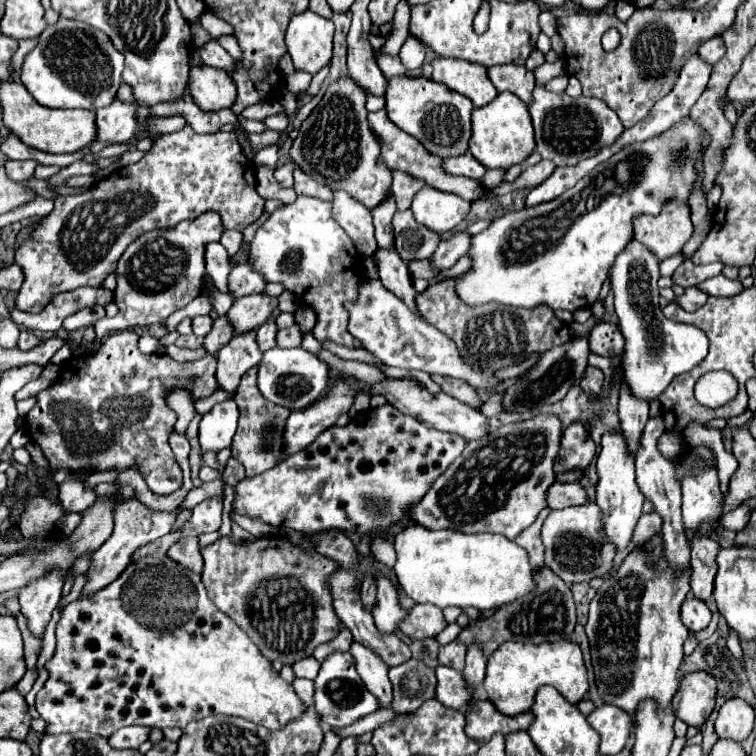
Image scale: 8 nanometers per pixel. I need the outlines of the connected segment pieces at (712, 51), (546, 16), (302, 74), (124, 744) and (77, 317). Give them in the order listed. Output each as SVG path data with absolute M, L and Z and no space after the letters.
M714 37L714 39L704 41L704 43L700 45L700 51L698 51L698 55L700 55L706 63L710 63L710 65L714 65L724 53L726 53L726 47L724 47L724 43L722 43L722 37Z
M544 9L542 13L540 13L540 19L538 19L538 25L540 25L540 29L542 29L542 33L546 33L548 37L552 37L552 35L556 35L556 17L548 11L548 9Z
M296 71L294 75L286 77L286 87L298 95L310 87L310 81L312 81L312 75L308 75L306 71Z
M124 727L120 731L116 731L108 741L114 749L138 749L144 741L148 741L152 733L152 727Z
M94 305L94 307L86 307L78 313L74 313L72 317L68 317L64 321L64 329L66 331L74 331L74 329L82 329L82 327L88 327L88 325L94 325L98 319L104 317L104 307L100 305Z

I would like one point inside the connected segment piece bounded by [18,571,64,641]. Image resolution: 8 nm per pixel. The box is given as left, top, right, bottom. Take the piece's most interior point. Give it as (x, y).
(38, 600)

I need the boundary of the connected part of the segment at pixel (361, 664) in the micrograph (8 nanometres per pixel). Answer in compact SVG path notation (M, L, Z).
M352 643L350 653L356 661L356 671L362 677L364 685L368 687L368 691L372 691L372 695L376 695L380 709L392 707L392 683L388 679L388 667L382 663L382 659L376 657L376 653L372 653L370 649L366 649L360 643Z

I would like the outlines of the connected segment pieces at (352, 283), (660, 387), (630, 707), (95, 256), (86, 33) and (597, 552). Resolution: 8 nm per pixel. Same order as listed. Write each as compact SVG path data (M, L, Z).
M298 195L298 199L290 205L284 205L270 213L270 219L256 231L250 243L250 263L254 271L264 275L266 283L282 283L288 293L292 293L300 303L308 303L310 309L316 313L316 327L312 329L314 337L320 343L334 341L336 345L348 349L360 349L360 343L348 335L348 311L344 311L344 303L356 303L356 291L362 283L360 271L360 255L346 235L346 231L332 219L332 203L322 201L316 197Z
M632 241L610 267L614 307L620 331L626 339L620 355L622 381L628 389L632 389L636 399L644 399L648 403L658 401L676 375L694 369L708 353L708 337L700 331L700 327L676 323L662 315L658 305L658 277L658 259L638 241Z
M632 551L616 575L596 591L590 603L586 633L590 639L596 687L604 703L616 705L630 717L638 703L652 699L658 709L666 709L678 691L678 667L682 663L682 645L690 631L680 621L680 607L690 591L690 575L674 577L666 559L654 569L646 565L642 551Z
M186 125L182 131L160 137L142 161L122 167L112 175L100 179L90 187L88 193L56 197L54 211L48 217L40 219L34 225L30 237L26 237L22 245L16 249L14 263L22 267L24 283L22 289L18 291L14 309L26 313L40 313L50 301L50 297L60 291L70 291L84 285L100 287L106 275L114 273L116 263L124 253L124 249L132 241L136 241L136 237L140 237L144 231L174 227L176 223L186 219L196 219L206 211L216 211L222 219L224 229L242 231L246 225L250 225L262 215L264 199L256 191L254 165L250 159L246 161L246 155L236 143L232 131L198 135L190 125Z
M60 19L40 35L38 45L24 59L24 87L32 97L52 109L88 109L108 107L122 85L124 55L114 47L110 37L88 23Z
M596 503L550 511L542 525L542 541L546 545L546 567L560 575L560 579L566 581L568 585L592 581L594 577L602 577L612 569L616 549L612 543L608 543L604 535L600 509Z

